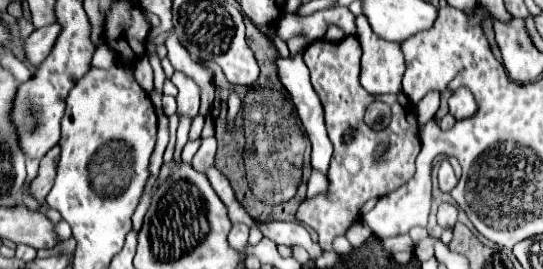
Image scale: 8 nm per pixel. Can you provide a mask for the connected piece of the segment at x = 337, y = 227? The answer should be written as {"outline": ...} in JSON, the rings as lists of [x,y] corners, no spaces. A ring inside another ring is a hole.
{"outline":[[[346,36],[340,42],[316,40],[306,46],[304,54],[304,62],[310,68],[312,86],[324,106],[326,128],[334,144],[334,154],[328,168],[328,192],[314,198],[306,198],[298,208],[296,220],[314,228],[320,236],[320,248],[324,252],[332,252],[334,238],[346,236],[346,232],[360,222],[362,206],[370,198],[386,196],[412,178],[412,174],[416,172],[414,160],[420,152],[420,136],[414,106],[410,100],[406,100],[402,94],[372,96],[360,86],[358,74],[362,46],[356,36]],[[376,100],[382,100],[392,108],[392,122],[384,130],[374,130],[364,122],[366,108]],[[378,142],[390,144],[390,150],[386,152],[382,162],[374,162],[372,156]]]}

